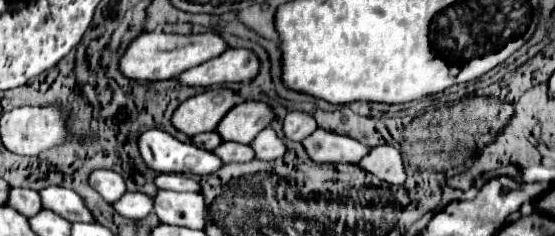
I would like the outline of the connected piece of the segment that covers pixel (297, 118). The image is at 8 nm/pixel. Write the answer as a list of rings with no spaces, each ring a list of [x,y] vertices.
[[[288,112],[284,118],[284,126],[282,126],[284,136],[294,142],[302,142],[316,128],[318,128],[316,120],[306,112]]]

